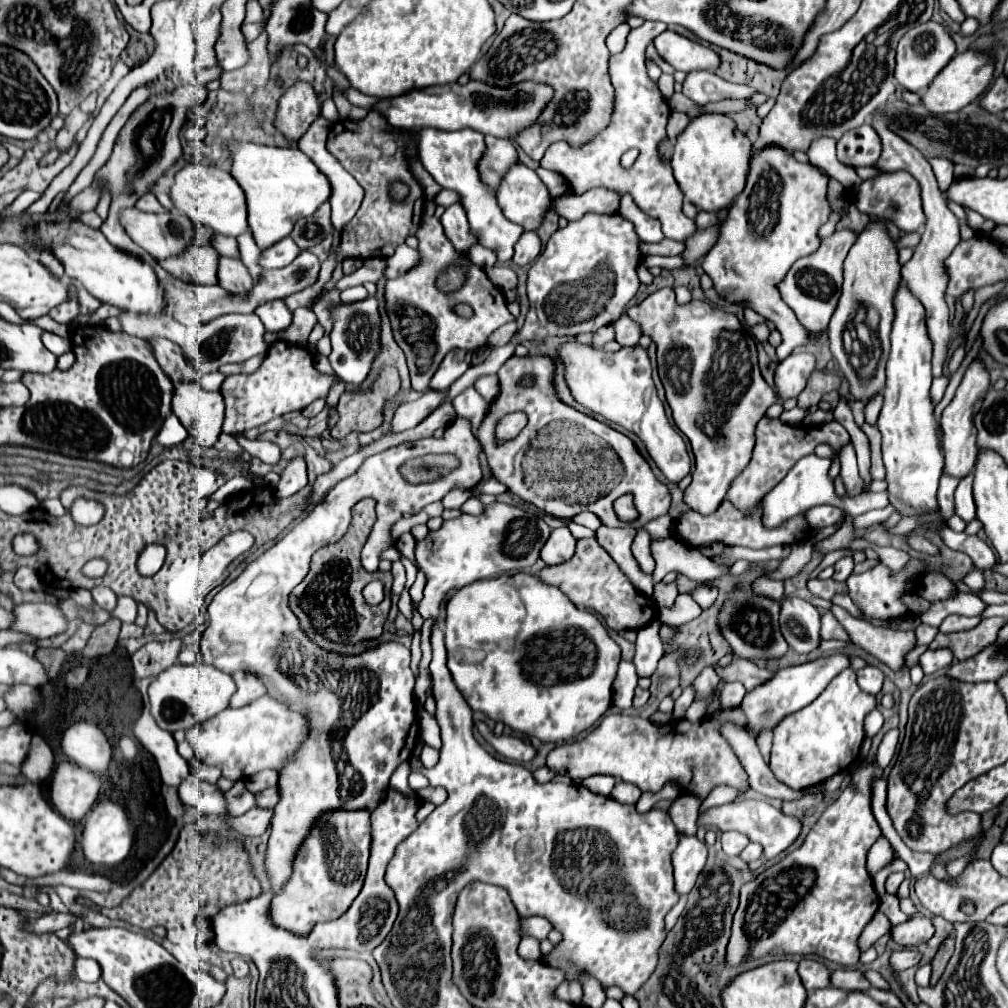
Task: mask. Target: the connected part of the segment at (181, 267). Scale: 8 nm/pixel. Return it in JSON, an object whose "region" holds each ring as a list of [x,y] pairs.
{"region":[[[192,247],[186,255],[178,255],[178,259],[164,259],[160,263],[182,281],[188,281],[190,277],[190,281],[198,285],[216,285],[218,257],[220,255],[214,247]]]}

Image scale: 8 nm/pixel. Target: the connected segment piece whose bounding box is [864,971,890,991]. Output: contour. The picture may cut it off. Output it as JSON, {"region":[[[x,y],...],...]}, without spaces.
{"region":[[[864,971],[864,975],[866,975],[866,979],[872,983],[872,987],[876,987],[876,989],[884,989],[884,991],[890,989],[888,981],[886,981],[878,971]]]}

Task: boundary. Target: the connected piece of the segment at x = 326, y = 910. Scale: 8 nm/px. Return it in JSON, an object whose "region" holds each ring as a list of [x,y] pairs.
{"region":[[[336,811],[334,815],[326,815],[326,819],[318,821],[318,827],[314,827],[312,835],[306,837],[304,847],[298,851],[298,859],[294,863],[294,875],[286,887],[278,893],[278,899],[274,899],[270,913],[274,915],[274,923],[280,923],[280,927],[286,927],[288,931],[298,933],[310,933],[310,929],[320,921],[332,921],[344,915],[350,907],[350,903],[358,897],[366,867],[368,867],[368,849],[370,849],[370,813],[368,811]]]}

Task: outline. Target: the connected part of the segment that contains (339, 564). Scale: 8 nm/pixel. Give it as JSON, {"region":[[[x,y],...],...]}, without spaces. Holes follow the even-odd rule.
{"region":[[[362,499],[354,505],[352,521],[348,525],[348,531],[340,541],[336,541],[330,547],[322,547],[322,555],[314,555],[314,563],[310,563],[310,573],[298,587],[294,587],[292,595],[298,595],[302,599],[304,611],[314,617],[316,629],[326,633],[334,641],[362,641],[372,639],[382,633],[384,621],[388,617],[388,609],[391,607],[391,587],[393,577],[390,571],[386,573],[366,573],[360,567],[360,549],[366,541],[370,527],[376,521],[374,513],[376,501],[374,499]],[[380,579],[384,583],[384,601],[380,605],[368,605],[362,597],[362,589],[374,581]]]}

